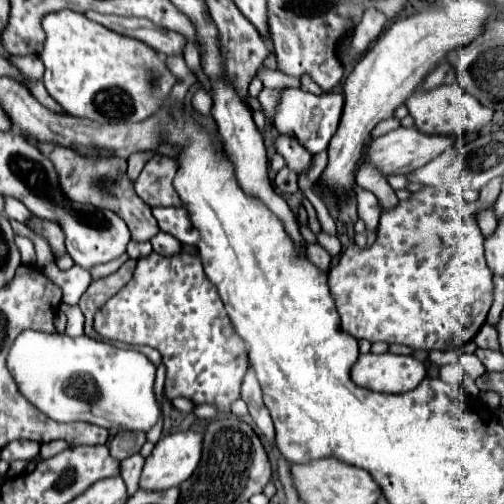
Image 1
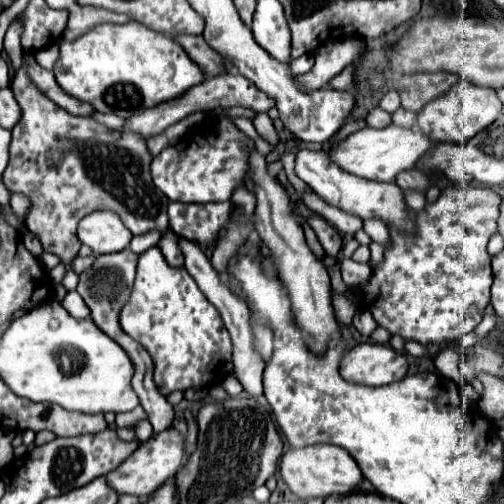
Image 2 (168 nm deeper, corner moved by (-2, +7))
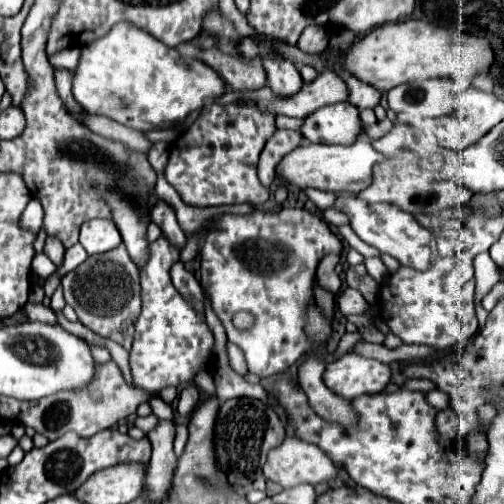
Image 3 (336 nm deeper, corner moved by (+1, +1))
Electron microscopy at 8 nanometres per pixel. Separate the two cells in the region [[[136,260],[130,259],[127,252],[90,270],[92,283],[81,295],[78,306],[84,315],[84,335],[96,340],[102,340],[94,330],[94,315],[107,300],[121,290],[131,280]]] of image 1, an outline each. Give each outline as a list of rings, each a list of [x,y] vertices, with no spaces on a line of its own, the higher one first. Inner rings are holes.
[[[127,252],[121,255],[121,257],[117,257],[117,259],[111,260],[109,263],[105,263],[90,270],[90,275],[92,275],[92,280],[97,280],[99,278],[107,277],[107,275],[111,275],[115,273],[115,271],[119,270],[120,267],[123,266],[125,262],[128,262],[129,255]]]
[[[130,259],[119,270],[107,277],[92,280],[89,288],[81,295],[78,306],[84,315],[84,335],[96,340],[102,340],[94,330],[94,315],[107,300],[121,290],[131,280],[136,260]]]

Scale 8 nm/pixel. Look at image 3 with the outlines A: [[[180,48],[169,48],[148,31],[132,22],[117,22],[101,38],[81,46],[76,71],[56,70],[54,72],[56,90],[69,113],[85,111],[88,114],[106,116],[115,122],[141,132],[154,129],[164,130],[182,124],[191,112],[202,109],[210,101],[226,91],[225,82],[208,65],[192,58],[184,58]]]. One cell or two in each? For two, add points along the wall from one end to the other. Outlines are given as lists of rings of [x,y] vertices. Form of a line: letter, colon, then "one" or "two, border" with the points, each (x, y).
A: two, border (73, 73), (70, 90), (72, 97), (83, 110)

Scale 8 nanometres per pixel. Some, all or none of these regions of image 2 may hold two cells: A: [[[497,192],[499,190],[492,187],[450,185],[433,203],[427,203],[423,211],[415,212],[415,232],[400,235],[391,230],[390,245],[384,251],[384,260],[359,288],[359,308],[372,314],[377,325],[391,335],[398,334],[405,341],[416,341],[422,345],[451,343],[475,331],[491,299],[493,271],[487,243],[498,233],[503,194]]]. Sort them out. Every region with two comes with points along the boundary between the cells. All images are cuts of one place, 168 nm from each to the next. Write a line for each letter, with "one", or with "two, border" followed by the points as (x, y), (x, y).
A: one

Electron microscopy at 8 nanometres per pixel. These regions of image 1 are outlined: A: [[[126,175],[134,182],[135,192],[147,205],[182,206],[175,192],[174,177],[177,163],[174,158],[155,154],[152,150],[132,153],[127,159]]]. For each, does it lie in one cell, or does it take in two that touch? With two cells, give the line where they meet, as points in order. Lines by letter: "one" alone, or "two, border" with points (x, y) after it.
A: two, border (154, 153), (142, 166), (134, 181)

